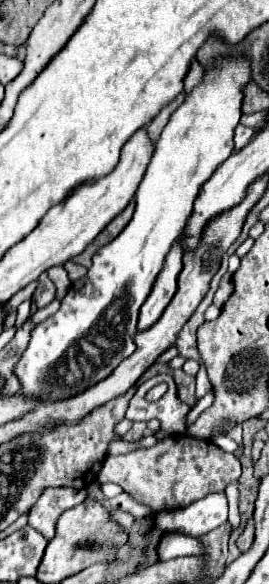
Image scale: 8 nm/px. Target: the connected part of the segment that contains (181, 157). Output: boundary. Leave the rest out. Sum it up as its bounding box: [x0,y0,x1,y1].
[16,57,250,401]

